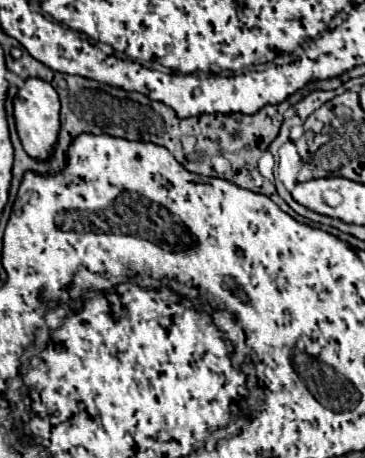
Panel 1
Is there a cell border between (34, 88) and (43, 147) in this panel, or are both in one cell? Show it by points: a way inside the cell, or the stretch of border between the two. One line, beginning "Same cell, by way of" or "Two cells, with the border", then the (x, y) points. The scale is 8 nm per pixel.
Same cell, by way of (41, 112)

